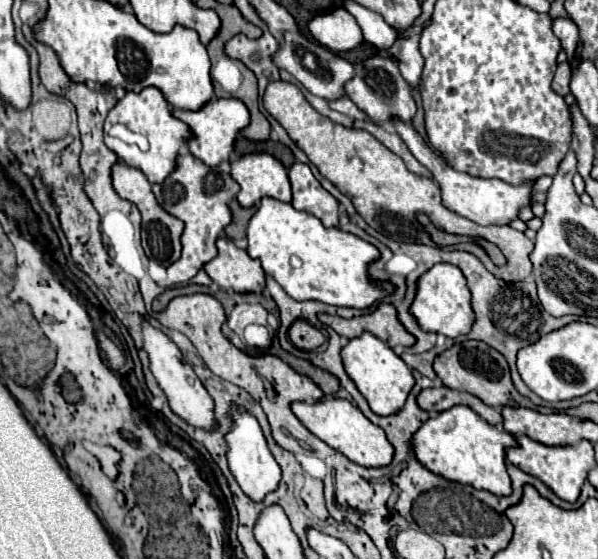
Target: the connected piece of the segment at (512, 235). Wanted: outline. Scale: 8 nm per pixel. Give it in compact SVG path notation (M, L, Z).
M273 81L269 83L265 97L263 97L265 109L285 127L289 137L305 151L309 161L321 171L323 177L327 177L333 185L341 189L347 197L351 197L357 213L377 231L381 231L385 237L393 241L405 241L405 239L421 239L423 241L423 227L417 223L415 215L425 213L429 215L429 221L445 233L455 235L467 235L467 237L481 237L491 243L495 243L501 253L507 259L505 267L497 267L495 275L507 283L523 281L527 275L531 275L531 261L529 253L533 251L533 241L525 237L525 233L513 229L513 227L481 227L453 211L449 211L441 203L441 191L435 181L411 173L397 155L393 155L383 143L379 143L371 133L347 129L343 125L333 123L331 119L325 119L321 113L317 113L303 93L285 81Z

